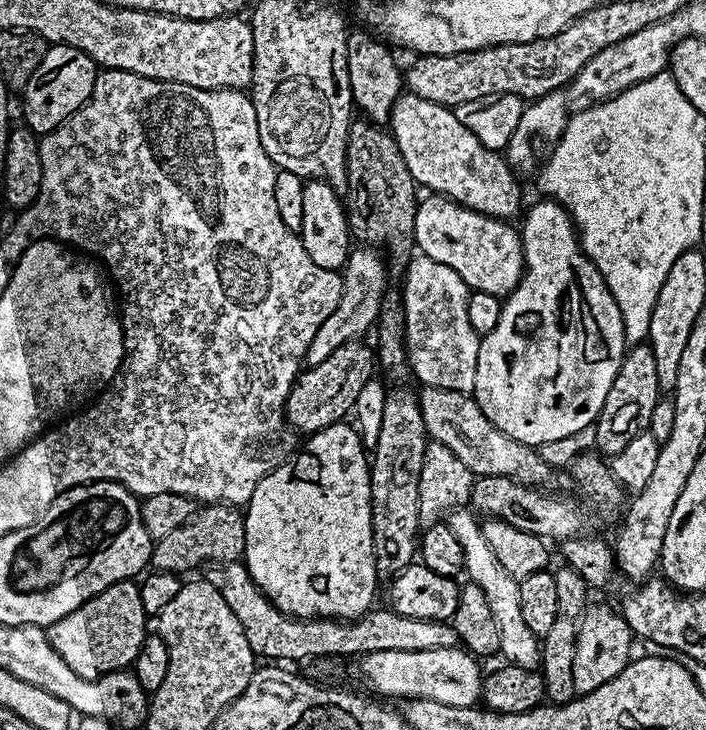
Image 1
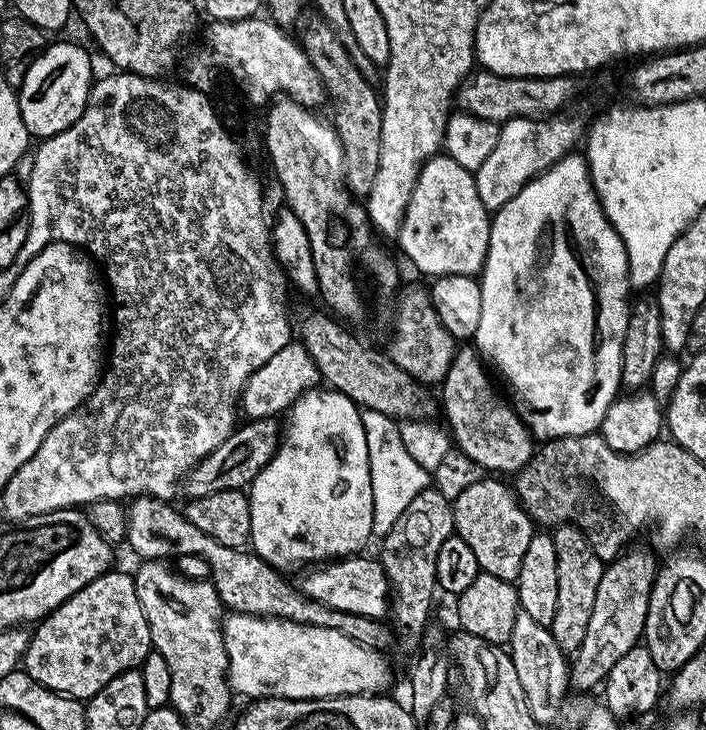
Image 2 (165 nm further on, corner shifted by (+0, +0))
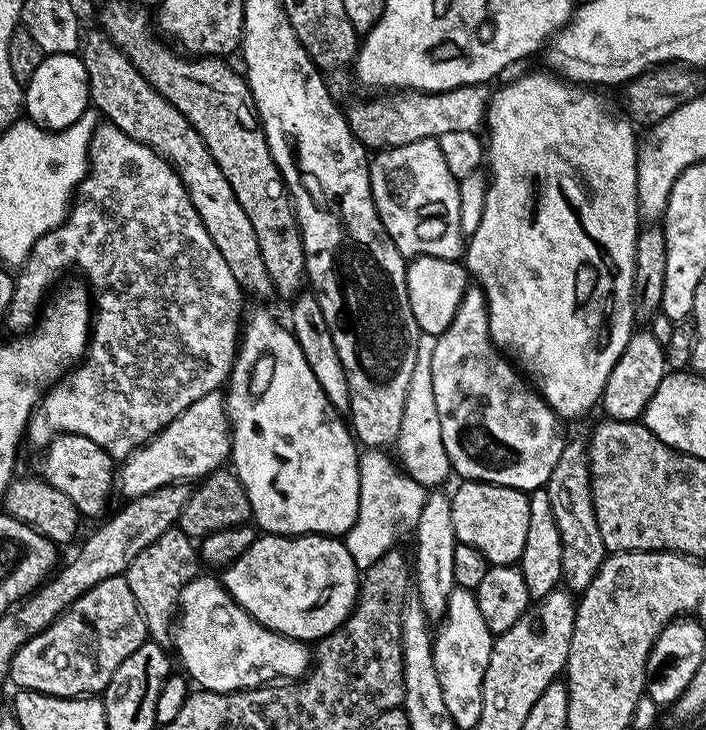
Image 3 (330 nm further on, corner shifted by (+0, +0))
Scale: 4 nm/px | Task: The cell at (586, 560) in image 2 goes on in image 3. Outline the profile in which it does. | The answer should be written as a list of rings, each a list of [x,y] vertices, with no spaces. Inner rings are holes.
[[[569,439],[564,445],[558,463],[550,474],[546,491],[550,494],[550,507],[554,510],[554,522],[558,522],[558,534],[562,534],[562,580],[567,591],[579,594],[594,582],[594,574],[602,566],[606,549],[598,530],[598,518],[592,501],[592,466],[586,455],[582,439]]]

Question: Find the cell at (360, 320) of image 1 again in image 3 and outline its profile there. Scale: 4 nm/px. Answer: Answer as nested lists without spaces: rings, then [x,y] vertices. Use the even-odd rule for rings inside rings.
[[[219,391],[198,398],[178,418],[153,436],[148,443],[136,448],[129,456],[123,457],[118,468],[118,488],[128,498],[145,496],[167,484],[199,481],[217,471],[220,464],[229,459],[232,450],[232,434],[226,400]]]

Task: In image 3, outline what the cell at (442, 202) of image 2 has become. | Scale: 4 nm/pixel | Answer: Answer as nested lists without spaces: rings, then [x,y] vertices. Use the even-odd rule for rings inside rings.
[[[439,139],[410,142],[410,146],[377,151],[371,157],[368,173],[374,206],[380,215],[384,233],[404,257],[433,256],[460,260],[465,255],[466,237],[462,230],[460,182],[454,174],[450,174],[450,166],[446,166],[446,158],[442,158]]]

